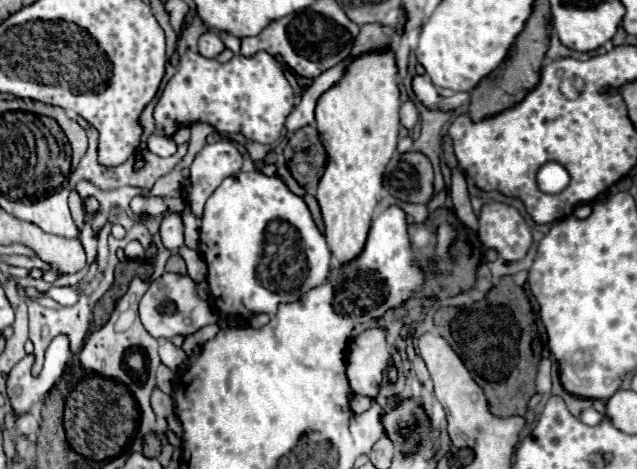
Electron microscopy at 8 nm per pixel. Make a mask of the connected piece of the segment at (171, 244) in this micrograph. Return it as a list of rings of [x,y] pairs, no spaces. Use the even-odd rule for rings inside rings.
[[[170,213],[162,219],[160,237],[164,247],[170,251],[178,251],[184,245],[184,225],[180,213]]]

